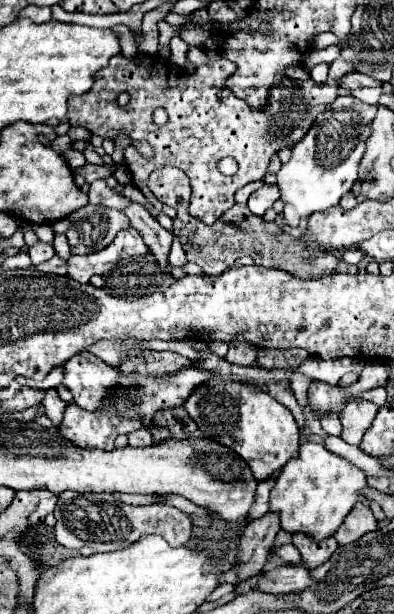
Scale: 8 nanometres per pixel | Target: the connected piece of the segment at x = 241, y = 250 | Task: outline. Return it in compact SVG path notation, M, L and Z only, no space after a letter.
M183 203L175 217L175 235L181 239L183 251L187 253L187 261L199 265L207 275L219 275L229 269L239 257L249 255L255 265L283 269L289 275L299 279L319 279L323 275L333 275L339 259L333 253L319 253L313 259L303 251L301 241L285 235L275 221L263 221L255 217L247 205L233 205L227 213L223 213L213 225L203 223L189 215L188 207Z

